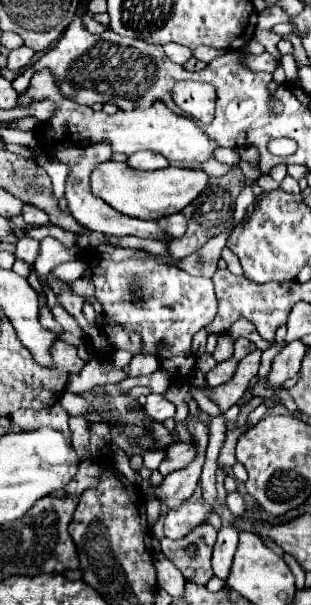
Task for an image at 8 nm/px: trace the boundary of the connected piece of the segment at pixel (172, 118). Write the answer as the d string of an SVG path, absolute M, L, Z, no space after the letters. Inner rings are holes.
M39 69L37 73L33 73L29 89L23 95L19 95L17 107L27 107L31 103L45 99L57 105L57 111L51 115L51 119L37 125L37 135L43 141L43 151L49 155L55 155L57 151L63 151L67 147L87 147L107 141L113 153L133 155L135 151L145 149L145 151L161 153L169 163L203 163L211 159L211 153L217 147L189 117L175 115L161 103L155 103L147 111L135 109L135 111L119 111L117 115L105 115L103 111L93 111L87 105L77 105L75 101L69 101L69 97L65 97L61 89L57 89L57 77L53 77L49 69ZM61 123L65 127L65 141L55 147L55 129ZM73 139L81 139L81 141L73 141Z

